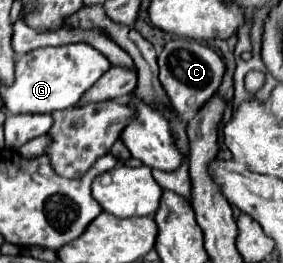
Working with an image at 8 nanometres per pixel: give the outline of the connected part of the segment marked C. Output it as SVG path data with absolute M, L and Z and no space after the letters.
M186 38L166 42L164 50L158 54L158 66L160 66L158 78L170 100L172 110L186 120L190 120L216 94L224 76L224 62L220 60L220 56L210 46Z

